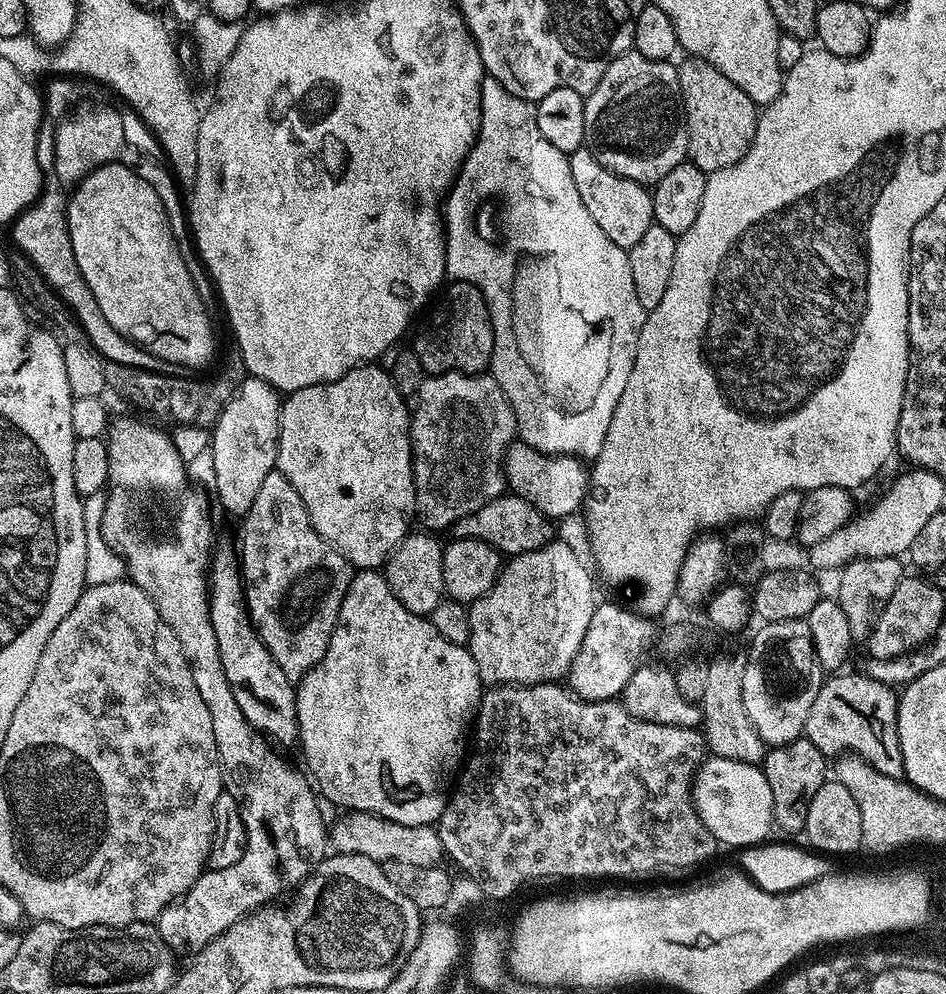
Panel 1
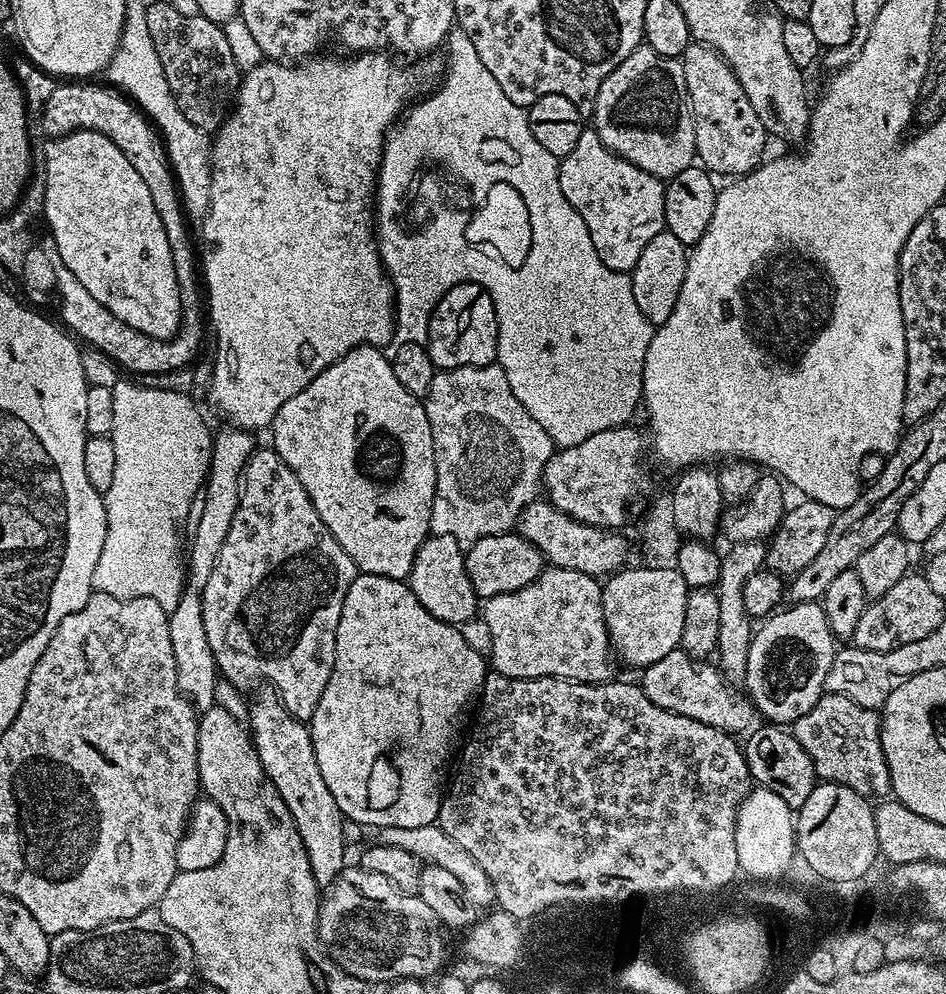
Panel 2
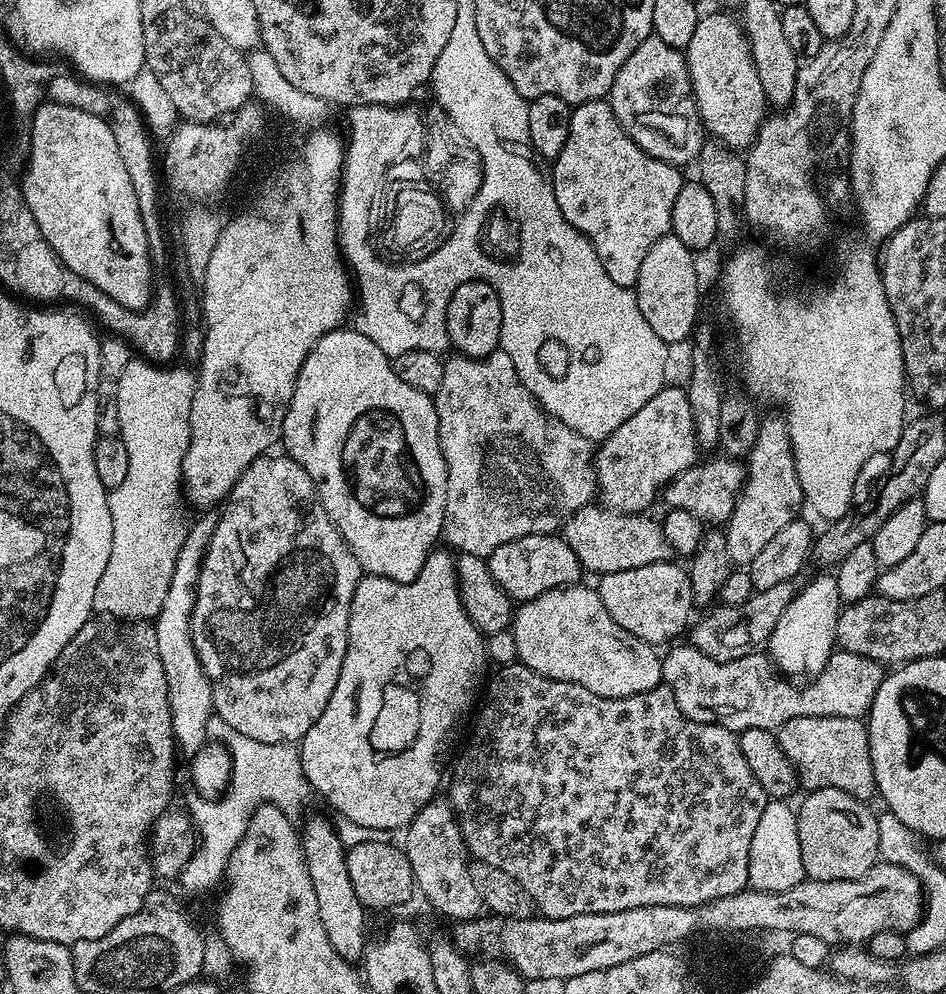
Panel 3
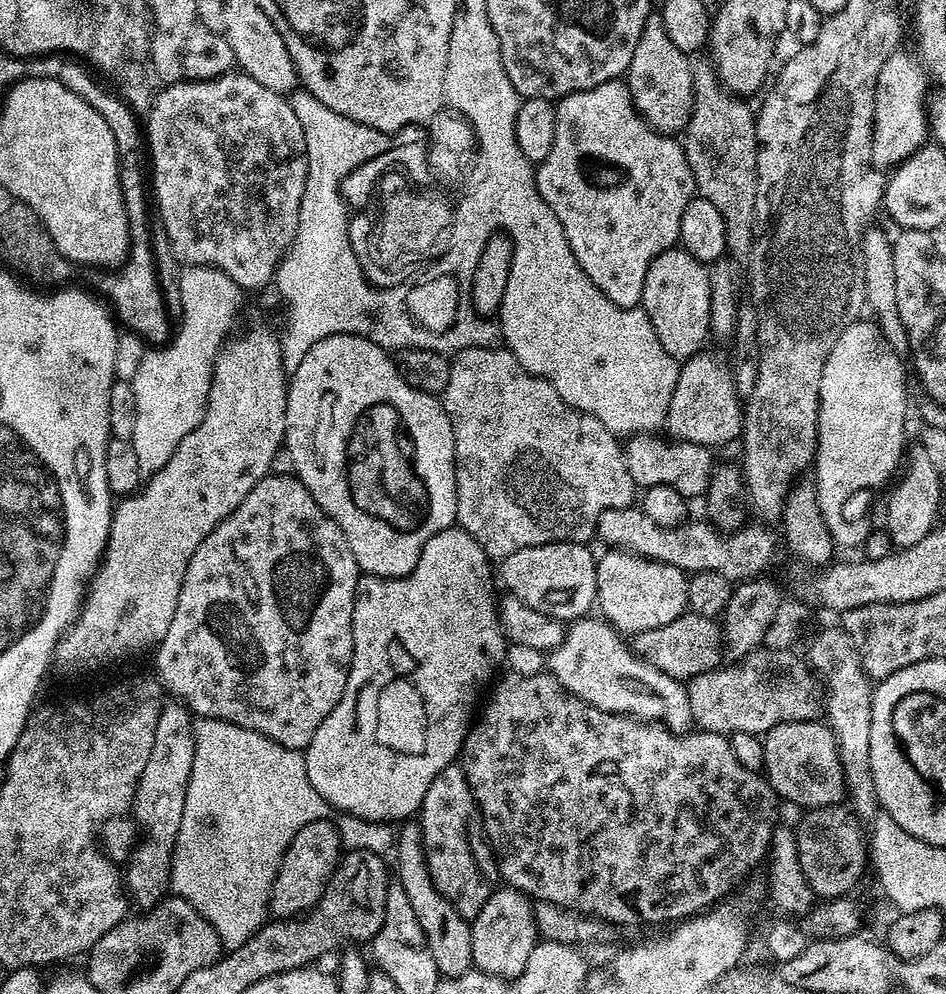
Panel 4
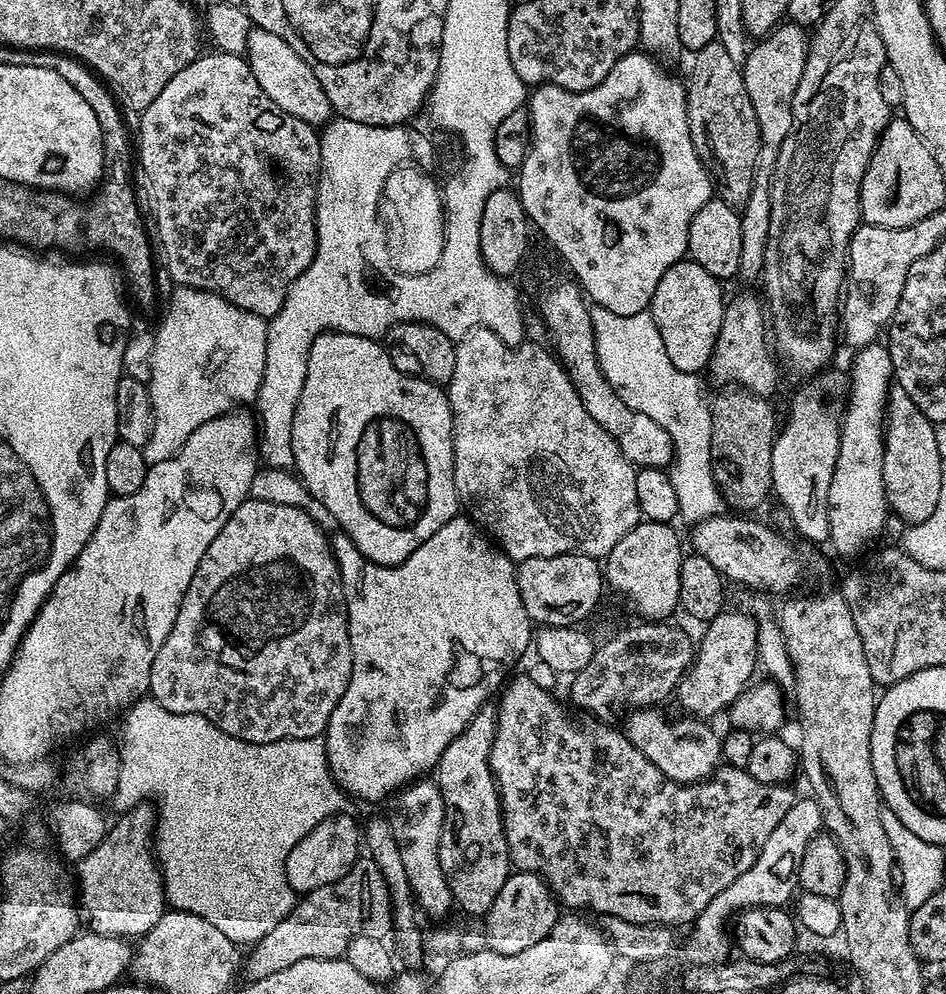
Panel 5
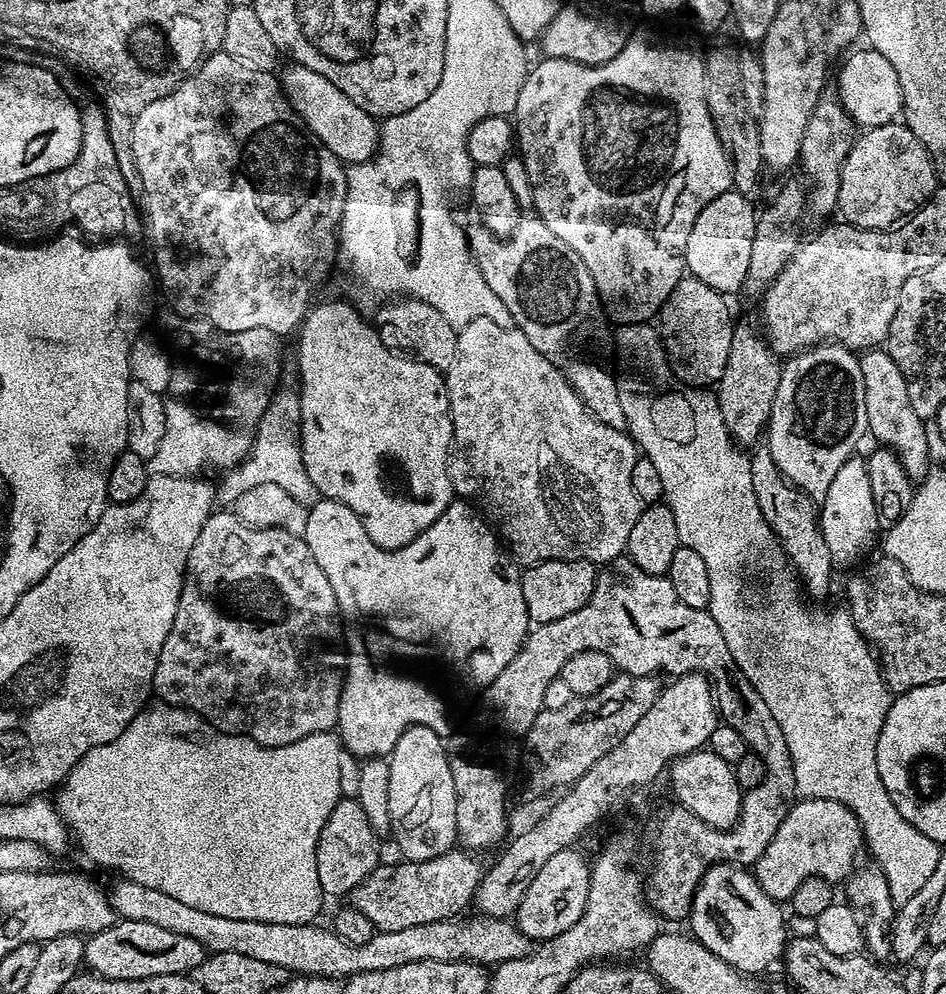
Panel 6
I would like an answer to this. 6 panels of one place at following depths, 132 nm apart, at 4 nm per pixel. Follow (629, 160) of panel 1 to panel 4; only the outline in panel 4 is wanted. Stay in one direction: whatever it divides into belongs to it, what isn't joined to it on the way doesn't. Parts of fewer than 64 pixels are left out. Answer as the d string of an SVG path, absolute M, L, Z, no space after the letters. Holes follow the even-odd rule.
M659 14L649 16L642 30L642 38L638 38L638 46L634 46L634 58L630 58L626 83L632 92L634 106L640 111L644 121L658 132L680 134L687 129L690 122L694 90L693 65L688 64L688 60L689 53L678 50L678 46L670 42L670 37L666 35L666 26L662 26Z

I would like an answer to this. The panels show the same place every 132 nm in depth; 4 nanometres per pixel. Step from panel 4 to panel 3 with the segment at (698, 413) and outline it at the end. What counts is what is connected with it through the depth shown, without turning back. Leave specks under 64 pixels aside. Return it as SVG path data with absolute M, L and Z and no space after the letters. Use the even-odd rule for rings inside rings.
M666 386L595 449L594 479L599 499L603 507L616 512L643 513L679 472L685 472L697 460L696 427L688 393L683 387Z

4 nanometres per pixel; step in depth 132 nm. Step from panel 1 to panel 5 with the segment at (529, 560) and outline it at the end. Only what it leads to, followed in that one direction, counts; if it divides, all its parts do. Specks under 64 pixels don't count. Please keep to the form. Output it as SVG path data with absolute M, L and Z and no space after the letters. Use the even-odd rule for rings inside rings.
M656 706L637 708L629 711L628 721L622 724L622 731L658 770L666 780L673 780L679 784L698 784L707 780L717 768L721 767L722 757L720 755L721 737L716 736L712 728L707 728L705 721L700 718L683 718L668 724L666 717L660 713L661 709Z

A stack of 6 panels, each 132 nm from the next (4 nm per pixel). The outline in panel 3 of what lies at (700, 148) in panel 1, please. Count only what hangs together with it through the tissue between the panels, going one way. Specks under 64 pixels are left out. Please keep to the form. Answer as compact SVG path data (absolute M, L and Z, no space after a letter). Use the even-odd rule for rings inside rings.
M705 11L701 15L686 49L692 96L700 112L703 131L713 141L733 150L747 150L766 119L766 99L739 19L727 11L719 11Z

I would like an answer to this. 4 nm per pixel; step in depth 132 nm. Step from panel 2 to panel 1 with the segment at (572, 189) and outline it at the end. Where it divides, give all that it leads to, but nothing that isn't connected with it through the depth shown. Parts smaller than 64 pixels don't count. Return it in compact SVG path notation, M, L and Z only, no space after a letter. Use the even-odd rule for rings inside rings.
M591 154L573 155L571 161L578 190L584 193L585 201L591 202L592 217L602 228L602 234L606 234L610 242L620 248L632 248L634 242L638 242L638 238L642 238L642 234L646 234L654 223L651 191L645 185L608 172Z

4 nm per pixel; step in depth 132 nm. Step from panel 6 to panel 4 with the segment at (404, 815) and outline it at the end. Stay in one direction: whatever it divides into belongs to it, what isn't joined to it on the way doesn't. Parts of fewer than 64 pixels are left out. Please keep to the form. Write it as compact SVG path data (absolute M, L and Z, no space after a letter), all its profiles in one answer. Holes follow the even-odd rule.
M404 822L399 828L400 833L397 836L395 833L394 836L394 844L396 840L394 876L402 886L402 890L406 890L406 898L414 910L414 918L418 918L418 926L422 926L422 934L428 943L430 958L434 958L434 966L444 978L461 976L473 971L470 950L471 923L465 920L462 914L458 914L456 907L441 894L438 886L434 886L434 878L430 878L430 870L426 866L426 854L419 823Z

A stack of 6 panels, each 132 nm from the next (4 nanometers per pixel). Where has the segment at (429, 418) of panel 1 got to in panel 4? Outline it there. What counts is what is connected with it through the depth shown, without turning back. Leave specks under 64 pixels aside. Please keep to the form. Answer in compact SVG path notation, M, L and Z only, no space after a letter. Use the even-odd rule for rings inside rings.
M507 347L467 348L455 353L450 360L450 382L446 382L446 390L442 393L442 403L450 418L450 426L454 430L454 454L456 455L456 524L463 528L478 546L487 554L489 561L505 560L514 550L526 550L526 546L539 544L559 544L561 542L588 542L593 539L596 520L606 510L633 507L638 489L632 483L626 470L624 449L621 441L613 436L602 422L585 416L562 402L562 398L544 380L532 376L514 358Z

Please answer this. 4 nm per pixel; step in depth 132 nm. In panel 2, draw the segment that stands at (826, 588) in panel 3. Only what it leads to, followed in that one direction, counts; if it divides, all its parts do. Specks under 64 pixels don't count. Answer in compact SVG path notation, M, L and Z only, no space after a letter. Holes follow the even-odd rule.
M823 603L792 604L786 608L773 612L761 623L764 624L761 628L759 625L753 631L746 674L742 681L743 687L748 687L746 695L751 700L753 709L759 715L761 712L765 721L781 726L790 726L798 718L802 718L802 714L809 712L820 701L821 696L825 695L826 674L838 651L837 641L826 622Z

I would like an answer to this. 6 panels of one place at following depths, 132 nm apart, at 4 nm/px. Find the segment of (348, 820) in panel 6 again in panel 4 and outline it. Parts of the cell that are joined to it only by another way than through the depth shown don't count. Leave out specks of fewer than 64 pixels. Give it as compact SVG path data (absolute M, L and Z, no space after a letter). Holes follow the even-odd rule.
M328 820L310 822L290 842L280 860L280 869L276 872L276 881L272 887L270 912L276 918L296 918L308 914L320 903L326 894L324 883L333 879L341 859L340 840L336 837L336 828ZM337 859L337 860L336 860ZM333 871L333 872L332 872ZM299 912L304 912L300 913Z

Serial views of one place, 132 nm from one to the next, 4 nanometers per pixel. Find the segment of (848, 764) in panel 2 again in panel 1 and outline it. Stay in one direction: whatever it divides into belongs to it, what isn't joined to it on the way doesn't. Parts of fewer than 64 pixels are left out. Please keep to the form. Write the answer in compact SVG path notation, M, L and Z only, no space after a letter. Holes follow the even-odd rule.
M836 674L825 679L821 684L818 694L814 698L814 706L810 706L810 714L804 723L803 735L818 750L823 752L825 757L836 758L841 754L860 756L874 770L891 776L904 776L904 759L902 758L902 746L898 736L898 692L893 685L883 684L866 674L860 676L844 676Z

